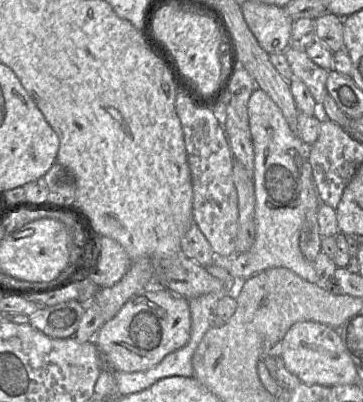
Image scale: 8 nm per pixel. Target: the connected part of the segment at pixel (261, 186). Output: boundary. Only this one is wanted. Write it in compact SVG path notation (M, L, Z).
M255 89L248 102L249 128L254 147L253 183L255 193L255 241L244 253L236 253L227 262L227 270L236 281L273 267L285 267L304 280L317 283L314 263L303 256L299 236L306 212L318 209L320 200L309 162L309 146L293 134L280 108L262 89Z

